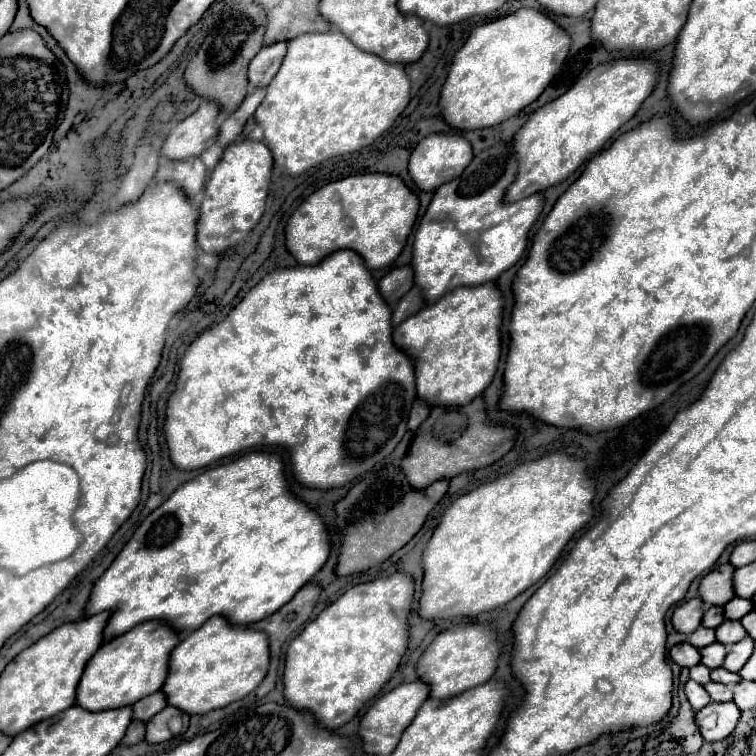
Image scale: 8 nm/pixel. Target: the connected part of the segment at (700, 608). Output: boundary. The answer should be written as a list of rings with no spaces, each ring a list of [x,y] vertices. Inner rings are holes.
[[[692,598],[674,610],[672,626],[676,632],[692,634],[700,626],[702,614],[704,614],[704,602],[700,598]]]

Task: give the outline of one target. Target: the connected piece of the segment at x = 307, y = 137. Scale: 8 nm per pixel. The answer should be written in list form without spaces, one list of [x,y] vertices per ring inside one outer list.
[[[340,30],[308,32],[290,40],[286,58],[268,84],[266,96],[254,116],[258,124],[264,126],[264,142],[274,154],[274,164],[284,168],[286,174],[298,176],[328,158],[350,154],[372,144],[396,122],[408,102],[410,78],[404,72],[404,64],[388,62],[376,54],[360,50]]]

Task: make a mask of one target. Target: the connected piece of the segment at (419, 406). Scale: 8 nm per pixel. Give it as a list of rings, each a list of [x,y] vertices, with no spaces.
[[[416,400],[414,402],[414,406],[412,406],[412,410],[410,410],[410,420],[408,420],[408,428],[414,432],[426,418],[428,418],[428,414],[430,414],[430,408],[424,404],[424,402],[420,402],[420,400]]]

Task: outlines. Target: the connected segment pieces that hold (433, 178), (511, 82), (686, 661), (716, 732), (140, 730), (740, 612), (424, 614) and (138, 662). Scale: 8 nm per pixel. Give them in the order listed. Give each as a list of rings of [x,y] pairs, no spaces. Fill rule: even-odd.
[[[430,134],[414,148],[408,160],[408,174],[420,190],[434,192],[442,184],[451,181],[454,176],[460,176],[464,168],[470,164],[470,160],[472,148],[460,134]]]
[[[522,8],[500,20],[476,26],[468,36],[466,44],[454,54],[450,72],[440,90],[438,108],[444,122],[458,132],[468,132],[478,128],[490,128],[508,120],[544,92],[544,88],[550,84],[550,80],[564,64],[568,50],[570,50],[568,32],[538,10]]]
[[[676,644],[670,648],[670,658],[682,668],[692,668],[700,662],[700,652],[692,644]]]
[[[710,702],[706,708],[696,712],[696,724],[706,742],[718,742],[730,736],[730,732],[736,728],[738,718],[740,710],[734,702]]]
[[[132,720],[130,726],[128,726],[128,730],[126,730],[126,734],[124,734],[124,738],[122,738],[122,744],[124,746],[134,746],[140,740],[144,740],[144,724]]]
[[[734,598],[728,604],[724,604],[724,616],[728,620],[740,620],[750,610],[752,610],[752,600],[744,600],[744,598]]]
[[[550,454],[524,466],[514,468],[496,482],[478,486],[476,490],[454,500],[442,514],[440,524],[434,528],[432,538],[422,552],[422,594],[420,618],[424,620],[452,620],[456,616],[478,616],[514,600],[520,592],[536,584],[548,574],[552,564],[562,554],[574,532],[588,524],[594,516],[592,510],[594,482],[586,474],[584,462],[566,454]]]
[[[144,622],[130,632],[102,644],[98,652],[88,660],[84,674],[76,688],[76,706],[88,712],[100,712],[104,708],[132,706],[136,700],[158,692],[166,680],[168,656],[172,646],[180,642],[180,636],[164,622]]]

